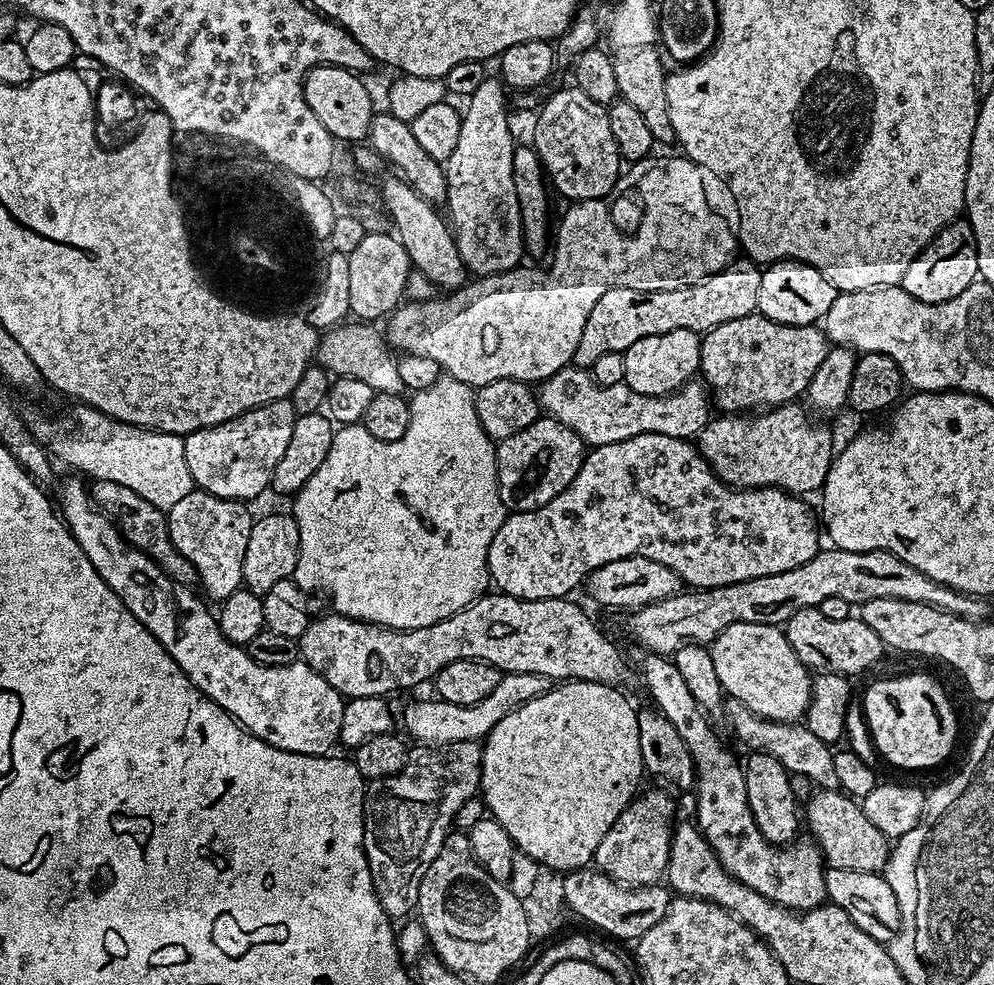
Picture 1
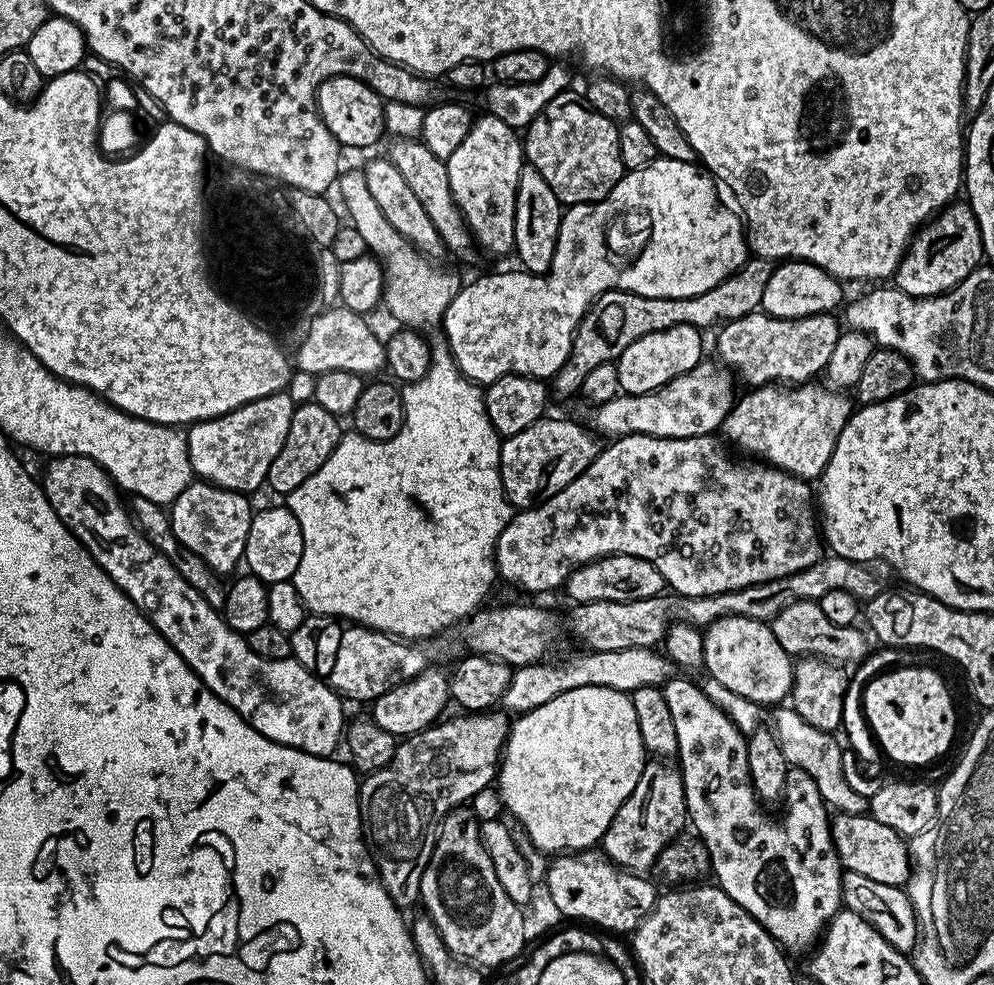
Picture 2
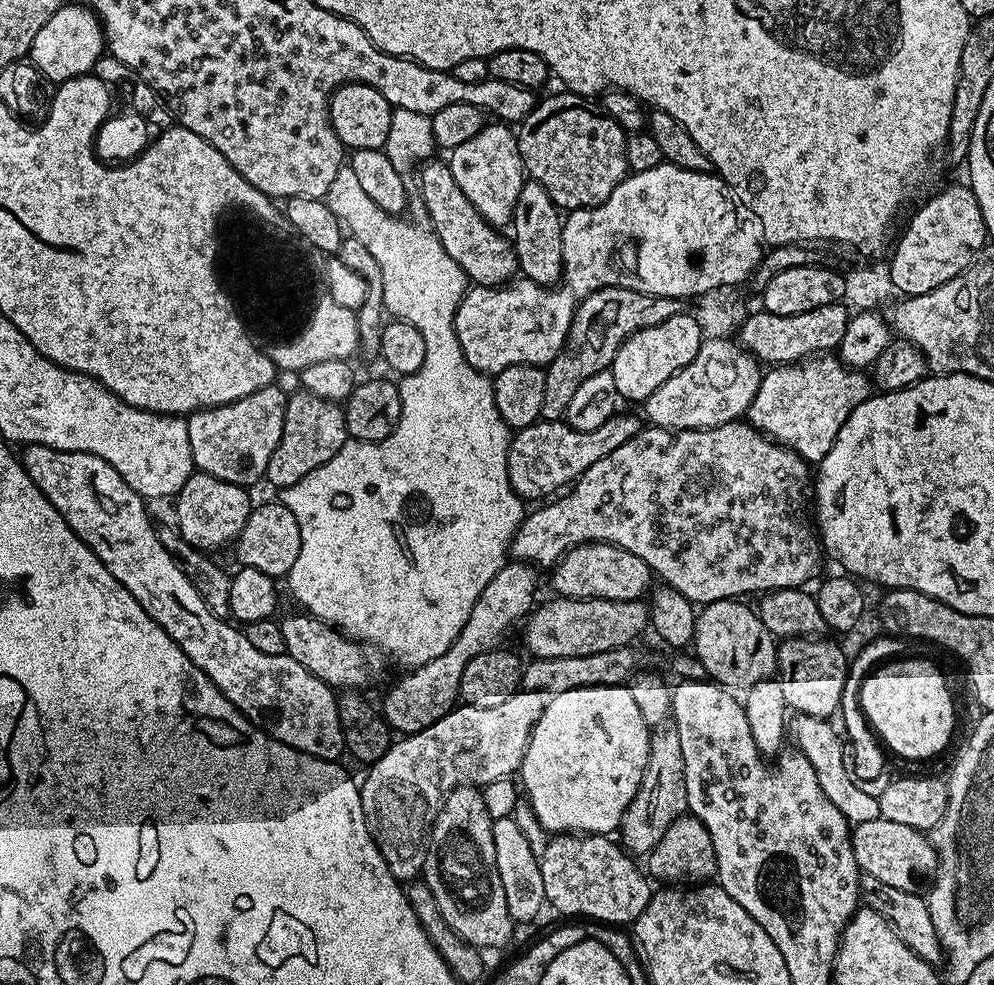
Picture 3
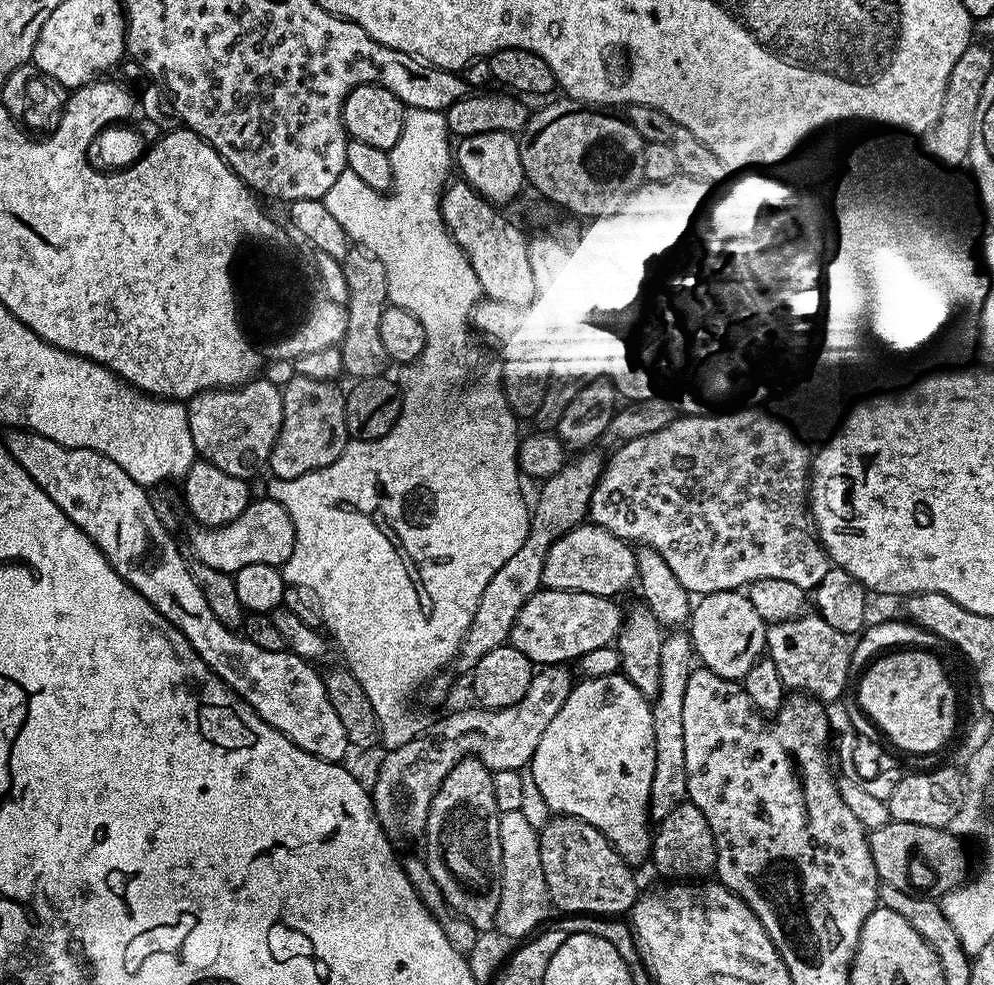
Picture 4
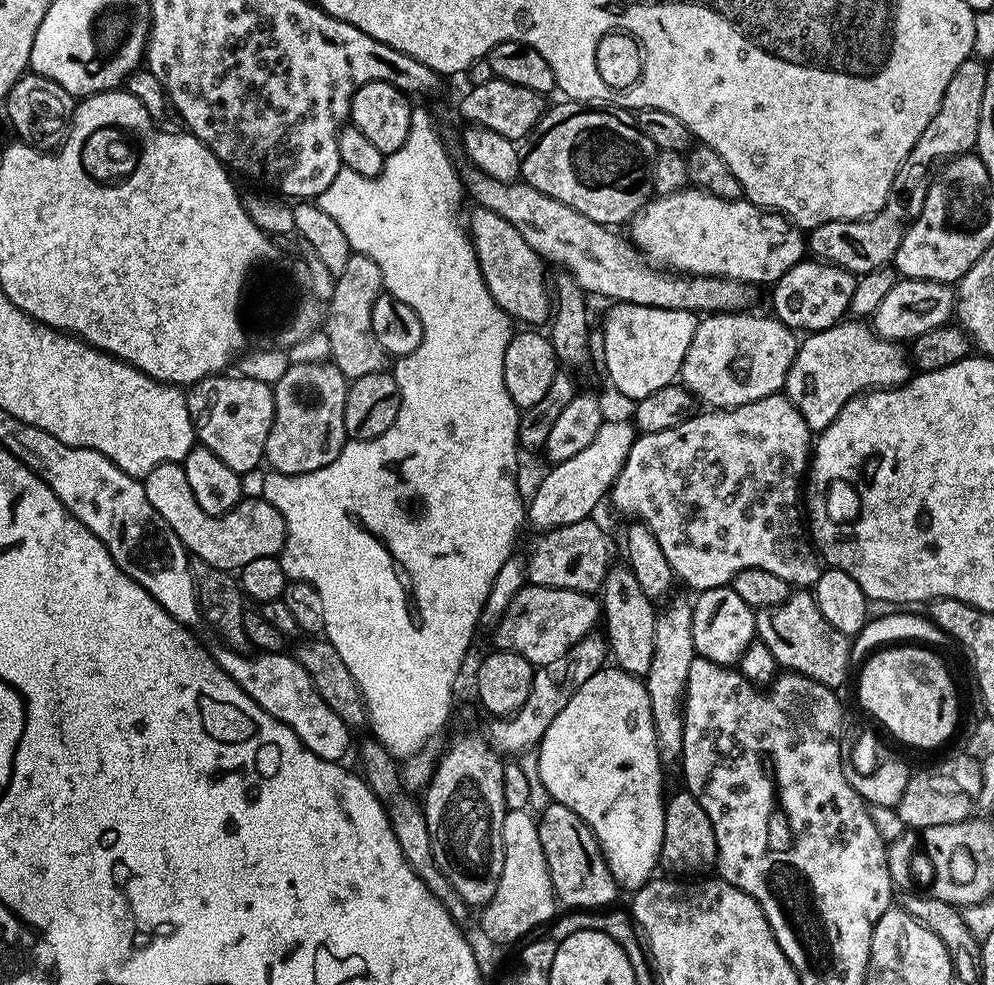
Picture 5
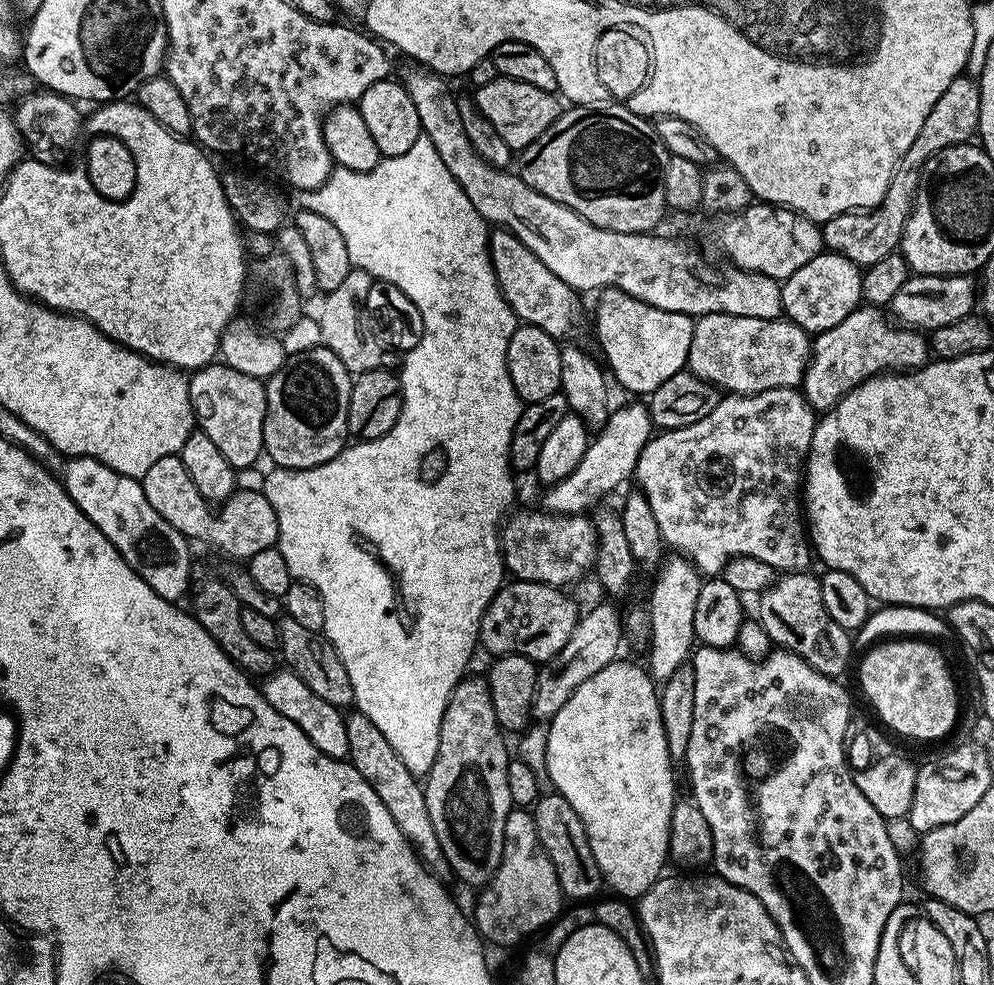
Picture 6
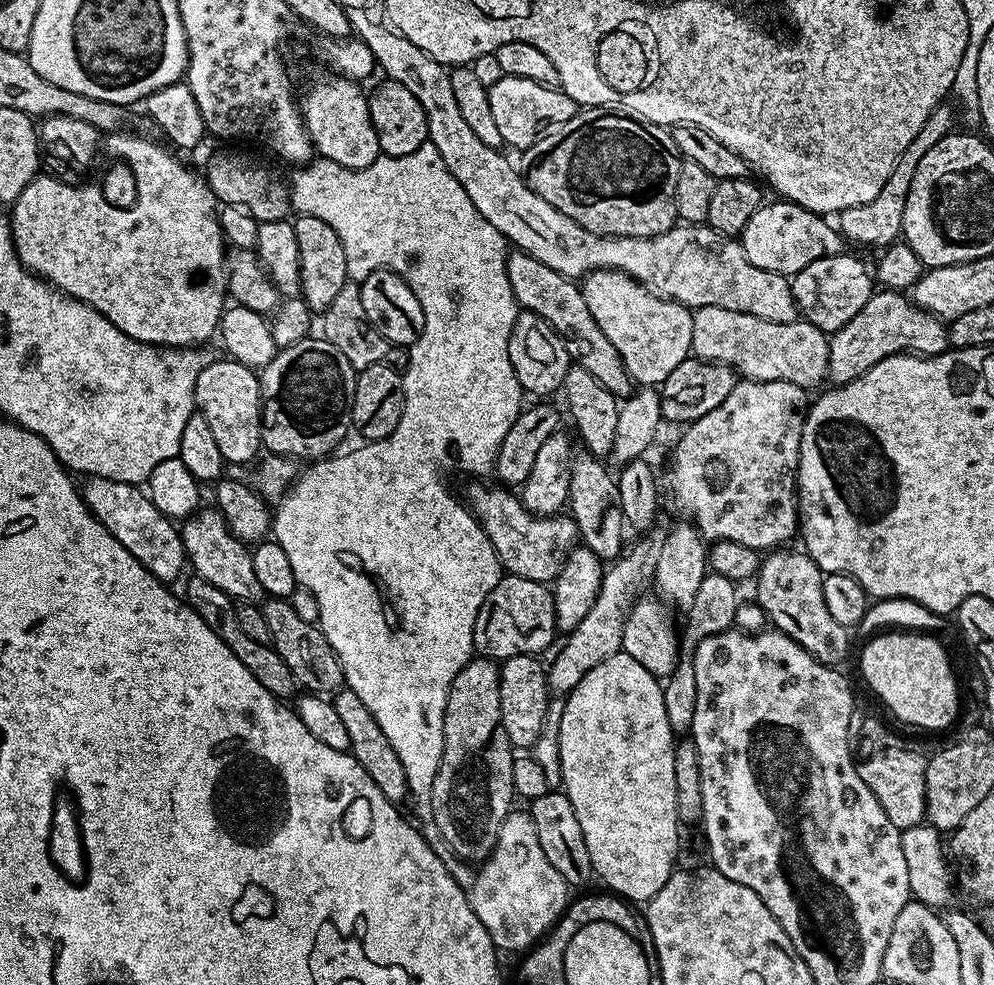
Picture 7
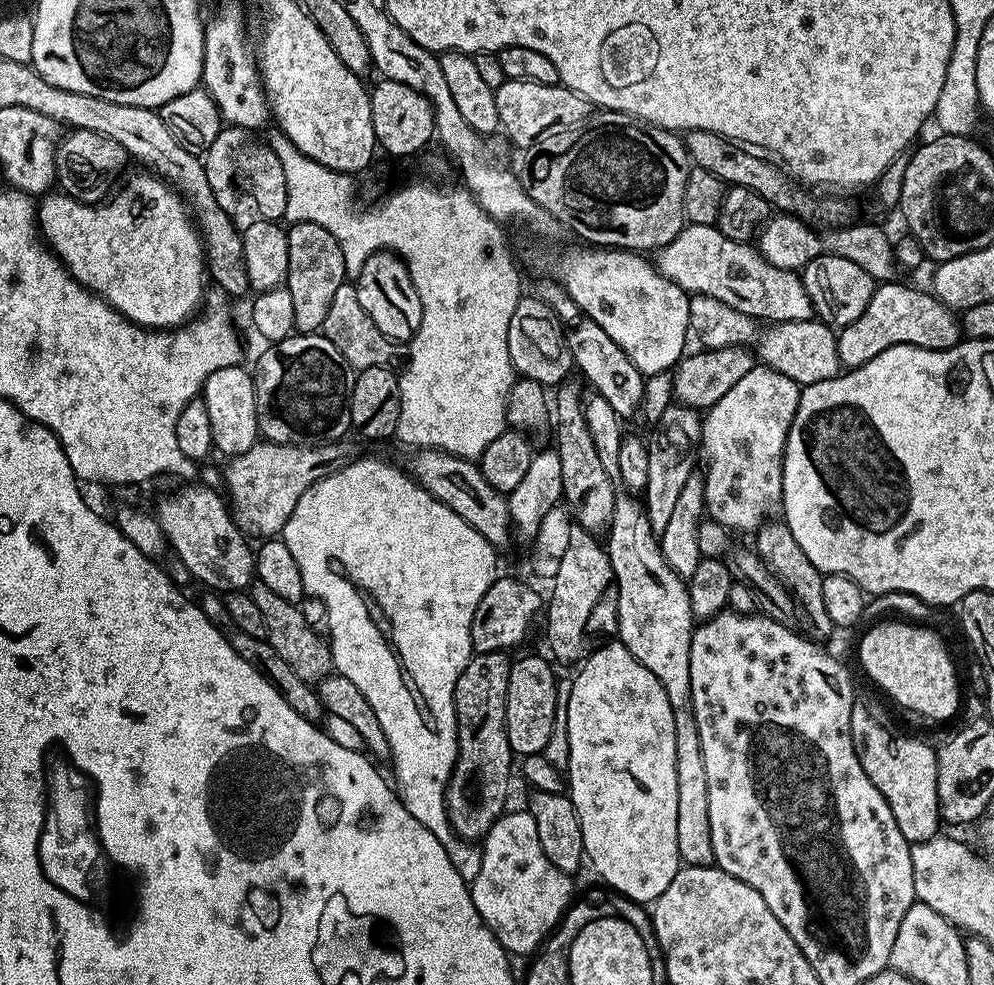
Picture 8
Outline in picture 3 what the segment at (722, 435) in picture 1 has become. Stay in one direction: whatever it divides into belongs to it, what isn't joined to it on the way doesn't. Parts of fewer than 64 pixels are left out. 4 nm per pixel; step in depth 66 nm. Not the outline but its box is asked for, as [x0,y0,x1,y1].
[746,354,874,466]

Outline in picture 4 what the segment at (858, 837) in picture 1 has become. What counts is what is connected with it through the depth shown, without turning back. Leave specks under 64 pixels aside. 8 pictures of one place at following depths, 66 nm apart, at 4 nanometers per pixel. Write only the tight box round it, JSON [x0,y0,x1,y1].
[868,819,969,893]

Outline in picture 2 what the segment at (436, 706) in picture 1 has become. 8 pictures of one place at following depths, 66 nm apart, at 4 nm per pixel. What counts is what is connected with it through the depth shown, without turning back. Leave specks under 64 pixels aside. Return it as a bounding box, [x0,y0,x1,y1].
[501,647,681,714]

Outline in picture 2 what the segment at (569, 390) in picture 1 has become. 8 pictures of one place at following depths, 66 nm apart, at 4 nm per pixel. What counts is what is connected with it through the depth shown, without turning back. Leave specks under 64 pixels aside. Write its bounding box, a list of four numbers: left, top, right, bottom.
[595,359,734,438]

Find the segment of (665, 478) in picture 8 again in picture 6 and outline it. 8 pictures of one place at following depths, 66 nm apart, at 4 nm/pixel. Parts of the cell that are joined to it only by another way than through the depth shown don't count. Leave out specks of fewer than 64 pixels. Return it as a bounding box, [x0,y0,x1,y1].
[532,604,626,722]

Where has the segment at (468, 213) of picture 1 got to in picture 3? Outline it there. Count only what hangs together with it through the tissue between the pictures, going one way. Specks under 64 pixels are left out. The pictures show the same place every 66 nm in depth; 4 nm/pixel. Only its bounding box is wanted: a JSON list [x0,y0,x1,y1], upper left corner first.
[446,123,526,229]

